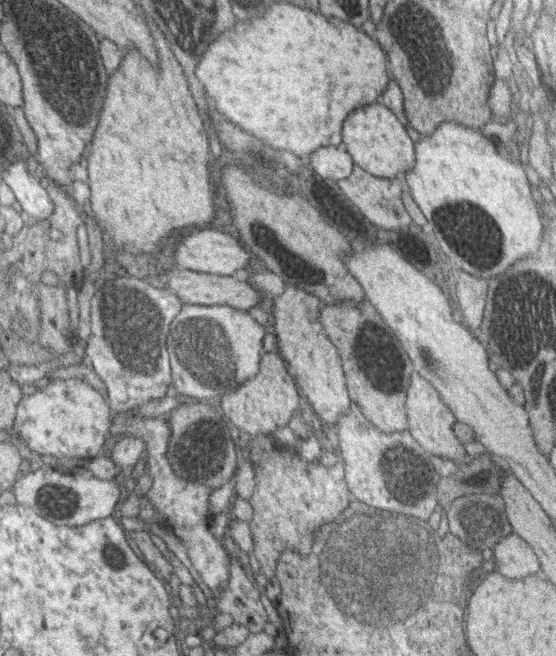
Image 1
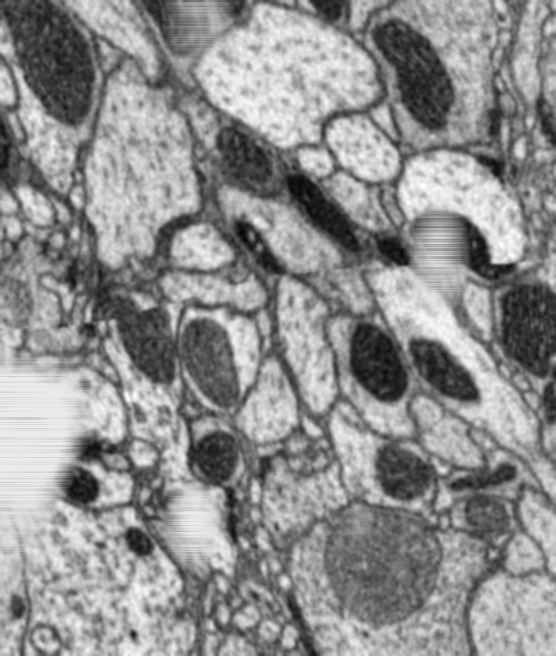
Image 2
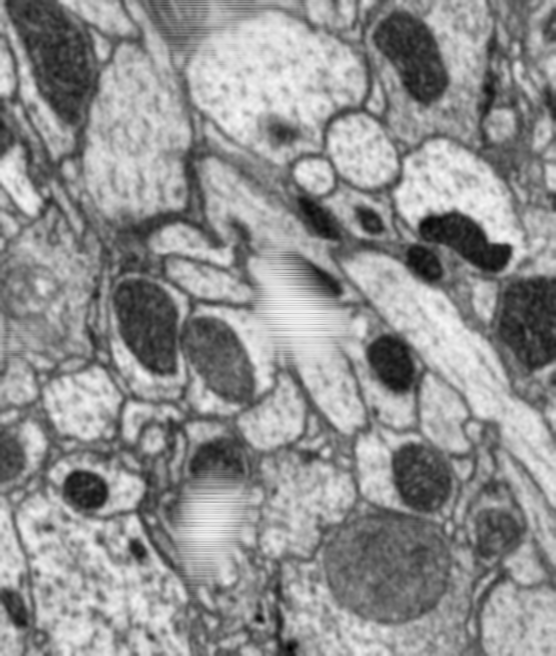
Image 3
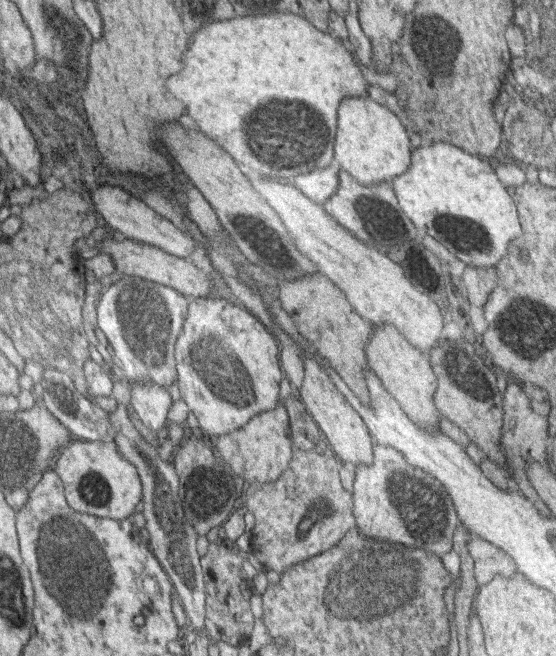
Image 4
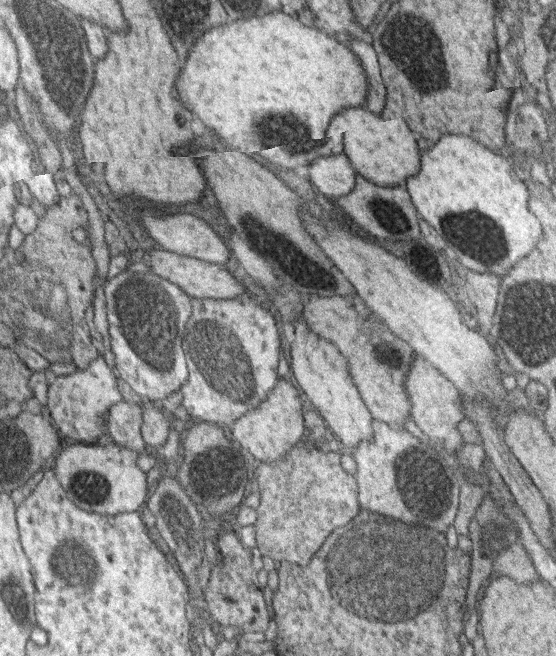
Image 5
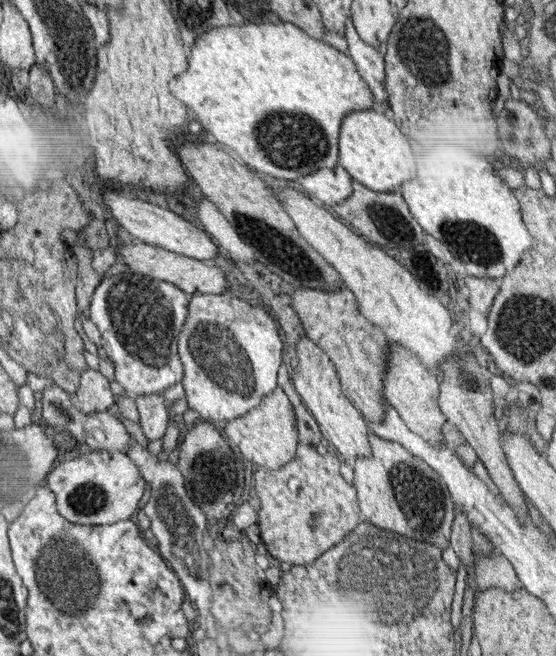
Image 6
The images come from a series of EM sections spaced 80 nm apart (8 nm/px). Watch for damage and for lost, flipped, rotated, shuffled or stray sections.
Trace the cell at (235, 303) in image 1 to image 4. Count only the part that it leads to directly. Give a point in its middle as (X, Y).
(131, 258)

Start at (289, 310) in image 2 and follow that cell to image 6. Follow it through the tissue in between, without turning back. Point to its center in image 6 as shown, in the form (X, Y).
(317, 383)

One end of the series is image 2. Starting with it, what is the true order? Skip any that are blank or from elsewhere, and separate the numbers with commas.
2, 1, 3, 5, 6, 4

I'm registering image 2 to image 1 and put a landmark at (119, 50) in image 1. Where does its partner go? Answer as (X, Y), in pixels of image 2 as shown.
(110, 45)

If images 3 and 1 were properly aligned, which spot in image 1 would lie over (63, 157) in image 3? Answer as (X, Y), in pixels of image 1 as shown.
(67, 155)

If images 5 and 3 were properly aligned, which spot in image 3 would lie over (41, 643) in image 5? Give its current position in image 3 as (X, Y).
(43, 644)

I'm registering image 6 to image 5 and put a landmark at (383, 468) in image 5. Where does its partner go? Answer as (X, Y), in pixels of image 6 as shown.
(377, 472)

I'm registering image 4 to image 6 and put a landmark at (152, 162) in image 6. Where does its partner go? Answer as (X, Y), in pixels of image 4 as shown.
(153, 164)

